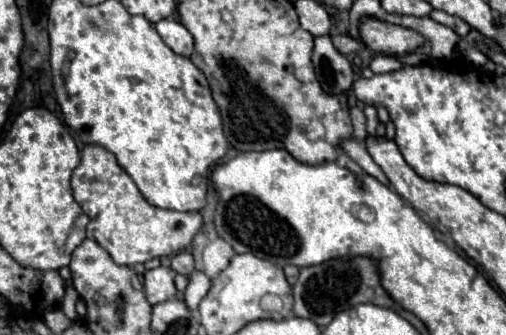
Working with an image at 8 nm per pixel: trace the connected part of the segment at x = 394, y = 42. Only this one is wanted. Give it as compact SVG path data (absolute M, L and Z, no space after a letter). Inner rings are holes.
M362 18L360 20L360 34L362 42L382 54L408 54L416 48L424 46L424 36L412 28L402 28L394 24L386 24L376 18Z

